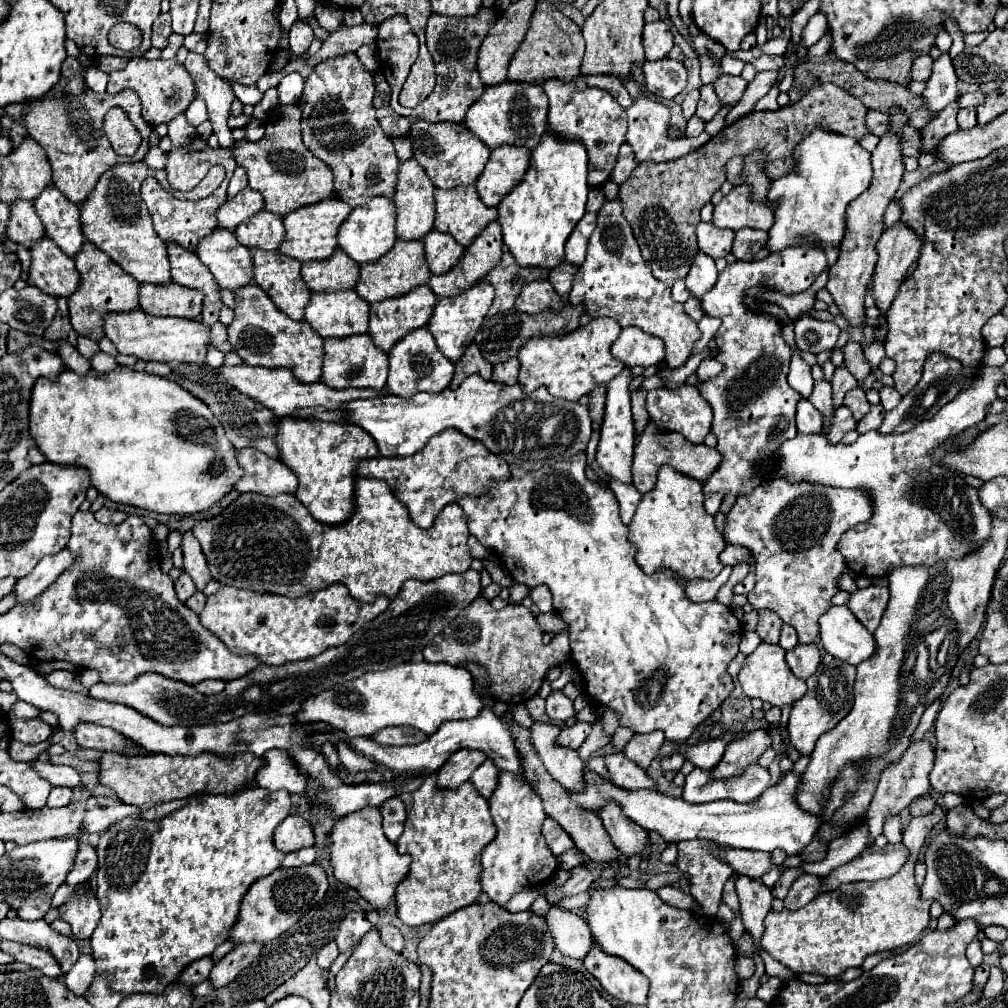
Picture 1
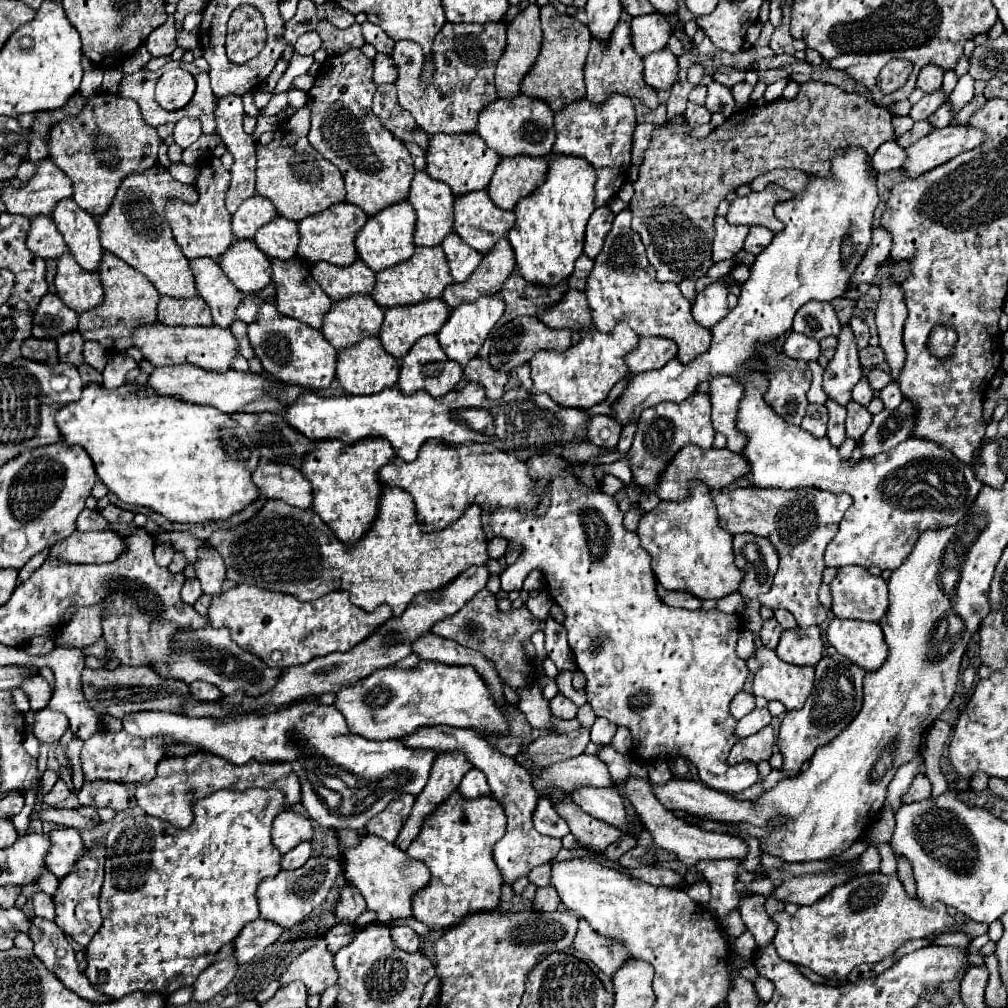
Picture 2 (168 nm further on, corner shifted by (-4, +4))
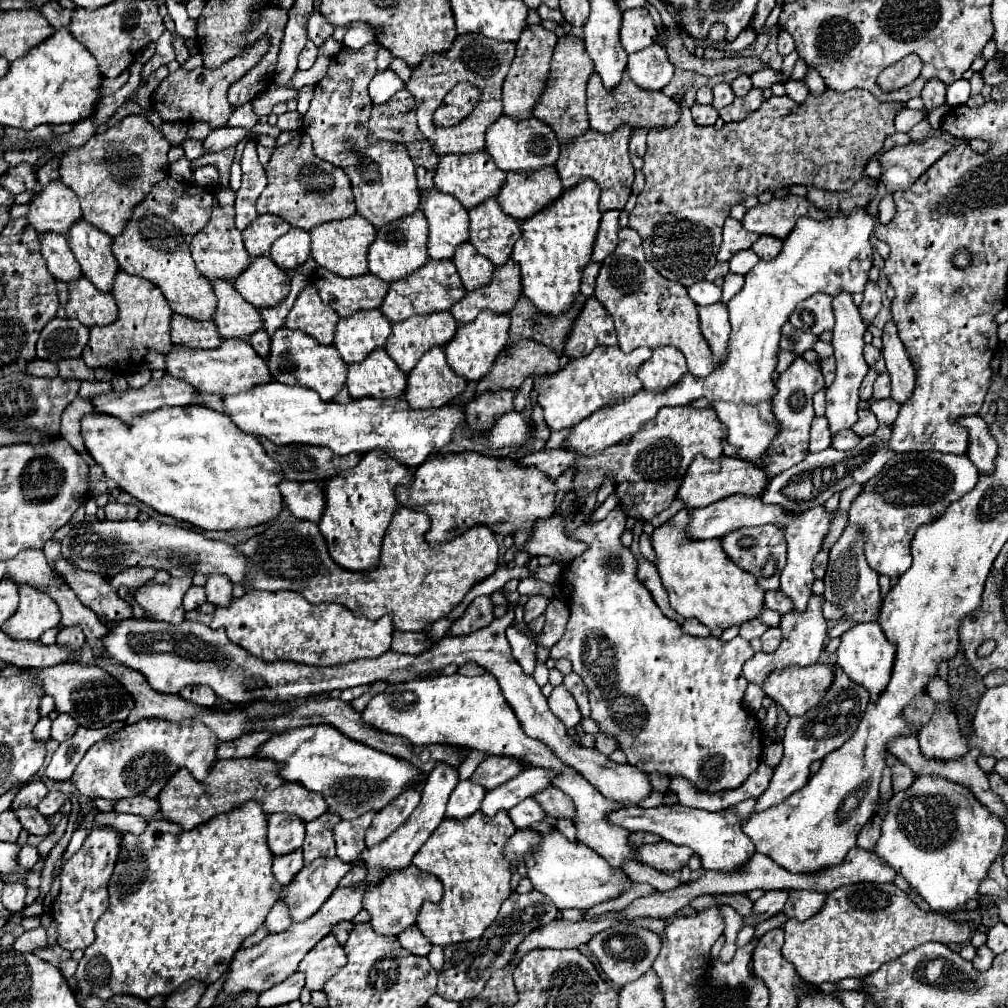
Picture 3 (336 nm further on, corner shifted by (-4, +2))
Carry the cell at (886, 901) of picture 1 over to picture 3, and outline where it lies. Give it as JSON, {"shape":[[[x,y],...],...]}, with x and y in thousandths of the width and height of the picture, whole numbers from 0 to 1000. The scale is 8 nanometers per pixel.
{"shape":[[[848,876],[848,878],[840,878],[840,880],[832,880],[832,882],[828,882],[828,884],[824,884],[822,888],[820,888],[820,892],[818,892],[818,898],[814,900],[814,904],[813,906],[809,906],[805,912],[801,912],[801,914],[791,914],[791,912],[781,912],[781,916],[777,918],[777,924],[779,924],[779,938],[777,938],[777,949],[779,951],[783,951],[789,959],[791,959],[791,965],[799,971],[799,973],[803,973],[805,977],[813,977],[813,975],[816,975],[816,973],[822,973],[822,975],[832,975],[834,971],[840,971],[840,969],[860,969],[860,967],[864,967],[864,965],[868,965],[874,957],[878,957],[878,955],[882,955],[882,953],[886,953],[886,951],[890,951],[890,949],[894,949],[896,945],[900,945],[900,943],[904,943],[904,941],[908,941],[908,939],[912,939],[912,938],[916,938],[916,936],[920,936],[920,934],[932,934],[932,936],[955,936],[957,932],[961,932],[963,930],[963,920],[961,920],[961,916],[959,914],[945,914],[945,912],[941,912],[941,910],[938,910],[936,906],[928,906],[928,904],[914,904],[892,880],[888,880],[886,876]]]}

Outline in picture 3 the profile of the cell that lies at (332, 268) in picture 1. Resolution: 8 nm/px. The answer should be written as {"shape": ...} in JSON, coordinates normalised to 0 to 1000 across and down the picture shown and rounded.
{"shape":[[[314,265],[311,281],[316,287],[318,297],[332,307],[336,314],[346,314],[358,307],[374,307],[386,287],[386,281],[370,271],[338,275],[320,265]]]}

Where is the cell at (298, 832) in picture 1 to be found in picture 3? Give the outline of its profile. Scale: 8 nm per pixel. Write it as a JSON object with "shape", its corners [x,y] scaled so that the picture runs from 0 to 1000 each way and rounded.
{"shape":[[[267,809],[265,836],[271,848],[285,848],[301,838],[303,816],[291,809]]]}

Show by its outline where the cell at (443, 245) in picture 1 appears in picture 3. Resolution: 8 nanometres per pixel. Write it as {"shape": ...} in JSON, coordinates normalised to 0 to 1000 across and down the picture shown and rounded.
{"shape":[[[465,239],[453,243],[449,261],[451,261],[453,271],[463,289],[469,289],[469,287],[485,281],[487,271],[491,267],[491,263],[485,257],[481,257],[479,253],[475,253]]]}

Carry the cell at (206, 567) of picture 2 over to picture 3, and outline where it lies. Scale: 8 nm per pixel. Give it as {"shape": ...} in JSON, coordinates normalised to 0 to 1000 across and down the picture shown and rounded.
{"shape":[[[209,570],[205,572],[203,586],[205,586],[205,596],[211,600],[225,600],[229,596],[229,584],[231,578],[223,570]]]}

